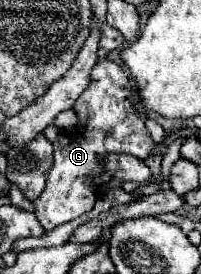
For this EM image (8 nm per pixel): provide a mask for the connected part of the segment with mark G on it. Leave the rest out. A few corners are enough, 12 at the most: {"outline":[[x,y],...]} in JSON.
{"outline":[[94,65],[32,201],[46,231],[92,211],[104,157],[156,147],[128,73]]}

